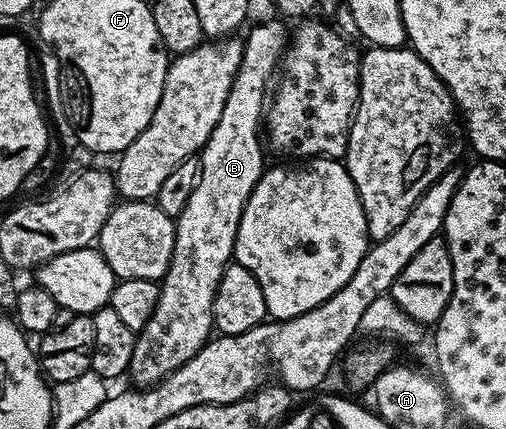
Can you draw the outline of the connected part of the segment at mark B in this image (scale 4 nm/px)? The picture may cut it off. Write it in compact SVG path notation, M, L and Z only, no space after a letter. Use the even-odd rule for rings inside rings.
M276 19L258 24L249 33L248 39L243 40L244 56L226 97L222 117L218 117L218 125L214 125L199 152L198 189L190 193L186 209L182 209L175 220L176 240L174 253L170 257L170 269L160 283L160 296L150 321L146 321L137 334L134 357L130 357L130 379L136 382L133 384L137 388L153 387L174 373L174 369L186 365L186 361L190 361L190 357L194 357L194 353L198 353L198 349L202 349L213 334L212 302L224 270L234 259L238 221L254 185L258 185L266 170L266 147L262 142L266 92L290 43L289 28L284 28L279 23L281 20Z

